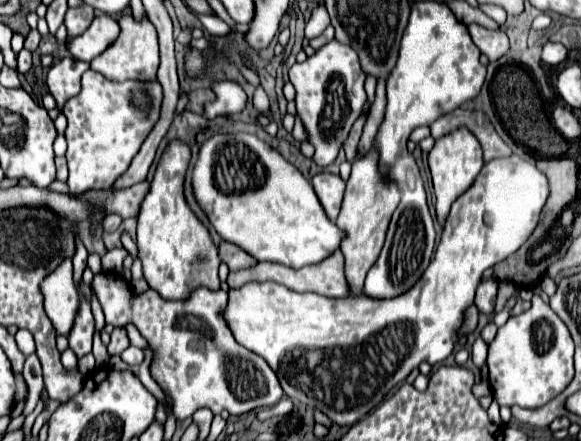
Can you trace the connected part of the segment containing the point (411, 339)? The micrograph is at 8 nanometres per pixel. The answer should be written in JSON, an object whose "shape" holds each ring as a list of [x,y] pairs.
{"shape":[[[518,155],[494,159],[482,167],[474,185],[452,205],[434,259],[408,293],[384,301],[364,297],[364,293],[346,299],[330,299],[316,293],[298,293],[270,281],[246,283],[240,289],[230,289],[224,317],[234,339],[272,367],[290,399],[322,411],[338,425],[354,425],[376,409],[390,389],[398,387],[422,361],[430,365],[442,363],[454,351],[464,325],[464,313],[474,303],[482,273],[510,257],[528,241],[540,221],[548,193],[548,181],[534,163]]]}

